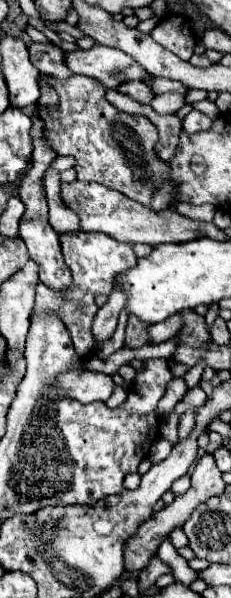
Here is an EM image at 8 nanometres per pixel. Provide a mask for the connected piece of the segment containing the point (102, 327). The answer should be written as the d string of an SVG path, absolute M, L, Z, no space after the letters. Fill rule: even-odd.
M112 290L110 296L108 296L108 302L98 310L96 318L94 318L94 326L92 326L92 332L94 332L94 340L96 344L108 340L114 330L116 330L116 322L118 322L118 314L120 310L126 306L128 298L124 298L124 294L120 294L120 290Z

